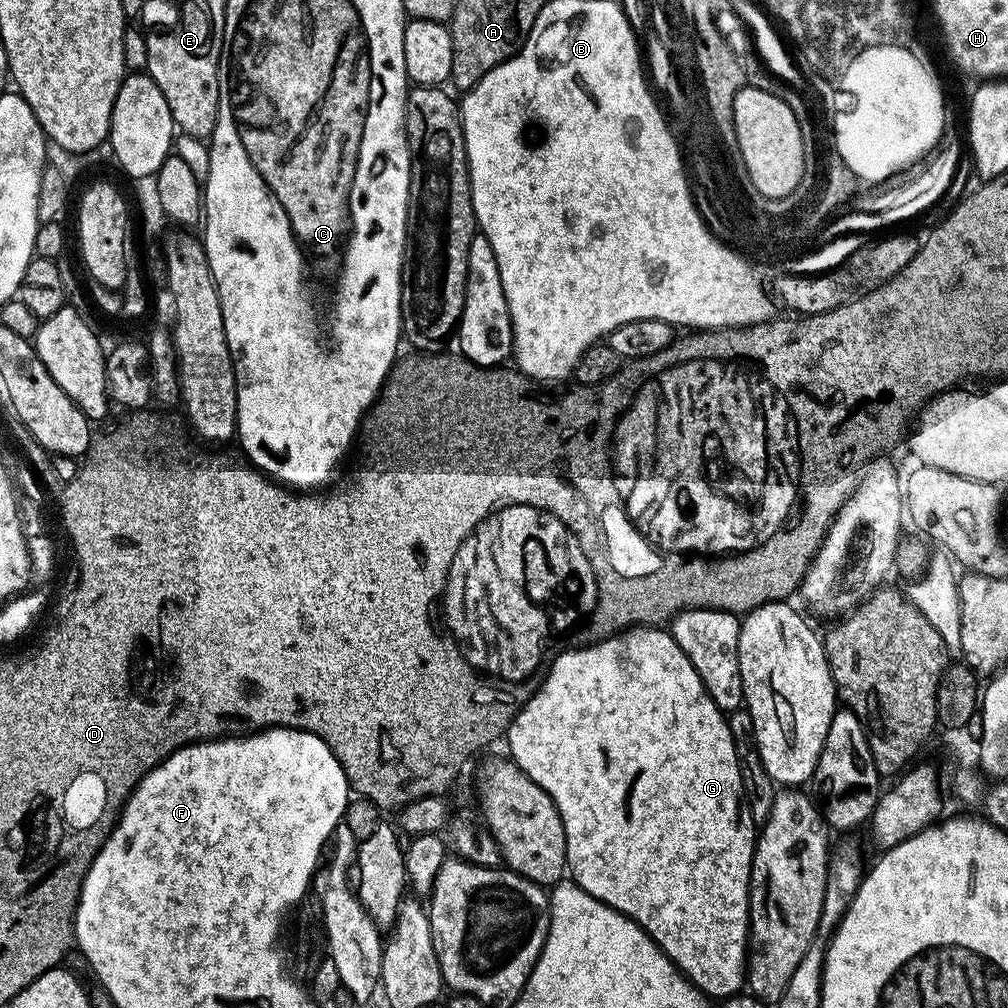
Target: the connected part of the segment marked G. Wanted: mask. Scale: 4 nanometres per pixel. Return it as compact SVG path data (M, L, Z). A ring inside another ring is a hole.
M645 626L643 628L629 628L627 632L619 632L618 635L610 637L609 640L604 640L600 644L576 646L573 647L573 649L573 652L561 651L559 655L557 655L555 662L553 662L551 668L548 669L548 677L540 683L539 690L524 703L524 709L512 719L512 725L509 726L506 733L508 748L512 751L509 752L510 759L512 759L533 782L538 786L542 786L542 790L546 790L546 794L550 794L550 798L562 818L562 826L566 834L566 850L568 851L567 867L570 869L571 879L575 880L580 887L586 889L594 898L606 902L614 910L618 910L622 915L629 916L631 920L636 921L642 930L646 930L646 934L649 938L676 963L676 967L680 969L683 976L685 976L694 987L699 988L705 997L712 998L712 996L720 996L719 998L727 998L737 995L746 984L746 965L748 963L748 949L746 945L750 939L748 890L752 879L752 853L756 851L758 828L757 825L752 823L752 815L746 803L746 777L740 766L740 759L736 753L734 738L728 729L728 721L725 713L721 712L720 707L712 701L710 694L704 689L704 679L698 674L698 670L694 670L690 658L686 658L686 654L678 646L678 642L674 642L674 638L671 634L661 630L659 627Z

